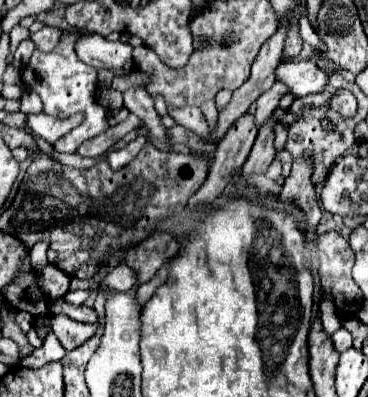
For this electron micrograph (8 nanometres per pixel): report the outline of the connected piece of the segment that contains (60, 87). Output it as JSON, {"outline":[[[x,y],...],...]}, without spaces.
{"outline":[[[66,32],[62,42],[52,52],[34,50],[30,62],[22,70],[24,84],[38,92],[38,96],[44,102],[46,114],[52,114],[52,116],[58,116],[58,118],[68,118],[76,112],[86,114],[84,122],[78,128],[74,128],[70,134],[66,134],[62,140],[58,140],[54,144],[56,152],[76,152],[82,142],[86,142],[86,140],[90,140],[90,138],[94,138],[94,136],[98,136],[98,134],[102,134],[110,128],[108,120],[106,120],[106,108],[98,106],[98,102],[94,98],[96,86],[98,86],[96,68],[90,68],[88,64],[80,62],[76,52],[74,52],[74,42],[76,42],[78,34],[80,32]]]}

